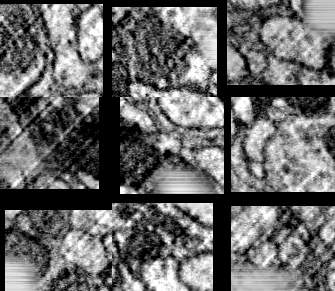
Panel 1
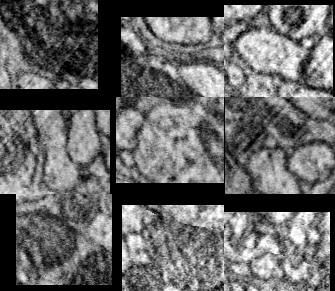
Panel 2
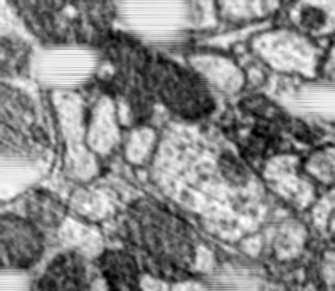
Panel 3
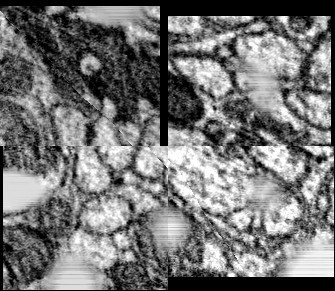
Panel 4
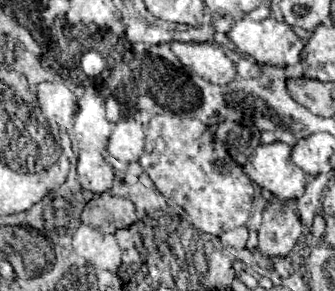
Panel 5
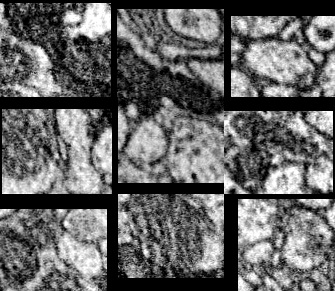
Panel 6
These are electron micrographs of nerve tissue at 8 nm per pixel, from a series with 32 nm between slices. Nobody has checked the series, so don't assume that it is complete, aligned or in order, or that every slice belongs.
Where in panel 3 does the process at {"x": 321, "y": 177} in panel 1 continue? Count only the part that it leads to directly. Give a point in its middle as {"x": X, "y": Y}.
{"x": 201, "y": 169}

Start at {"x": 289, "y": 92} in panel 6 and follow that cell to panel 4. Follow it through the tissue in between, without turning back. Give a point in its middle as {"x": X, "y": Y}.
{"x": 243, "y": 80}

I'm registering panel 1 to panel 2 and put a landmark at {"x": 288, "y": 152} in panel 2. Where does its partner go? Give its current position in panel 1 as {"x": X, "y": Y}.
{"x": 181, "y": 262}

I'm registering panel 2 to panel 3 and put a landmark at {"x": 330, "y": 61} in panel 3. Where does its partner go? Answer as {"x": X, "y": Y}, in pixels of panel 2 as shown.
{"x": 311, "y": 62}

